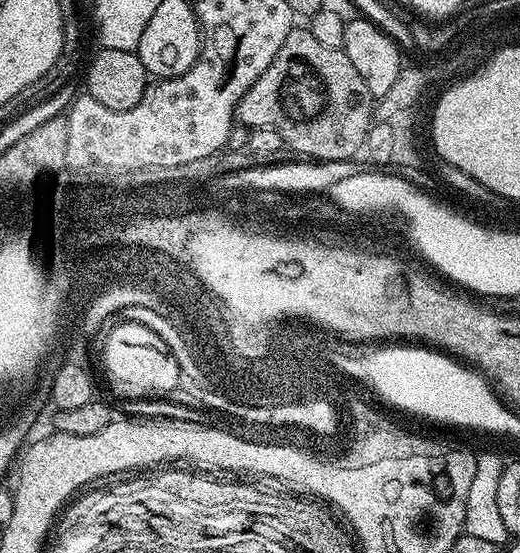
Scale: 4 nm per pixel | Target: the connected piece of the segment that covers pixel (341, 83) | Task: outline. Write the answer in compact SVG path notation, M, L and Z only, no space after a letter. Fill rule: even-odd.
M292 29L291 34L281 44L281 52L273 56L273 64L253 80L253 84L241 96L237 107L237 118L247 128L273 128L281 132L284 147L296 150L296 155L307 160L318 160L320 163L343 162L354 159L357 148L361 148L361 140L365 140L373 123L371 117L373 99L365 80L361 80L361 72L353 68L353 60L349 60L347 51L337 48L324 48L318 40L313 40L310 29Z

